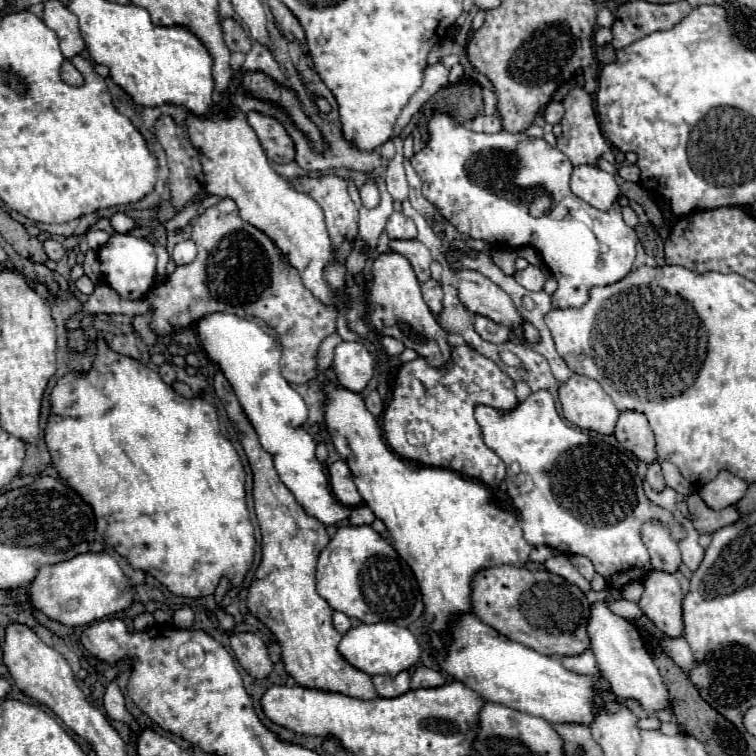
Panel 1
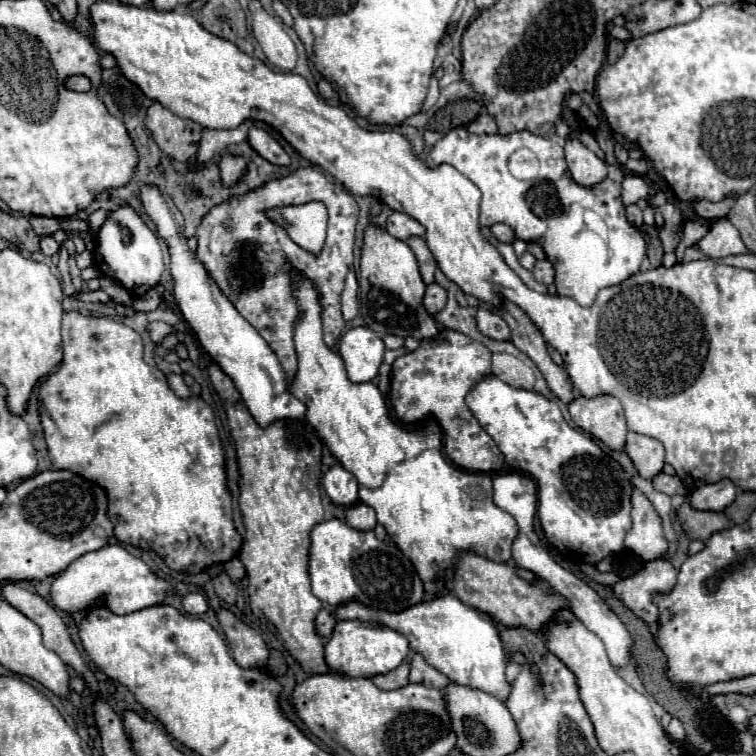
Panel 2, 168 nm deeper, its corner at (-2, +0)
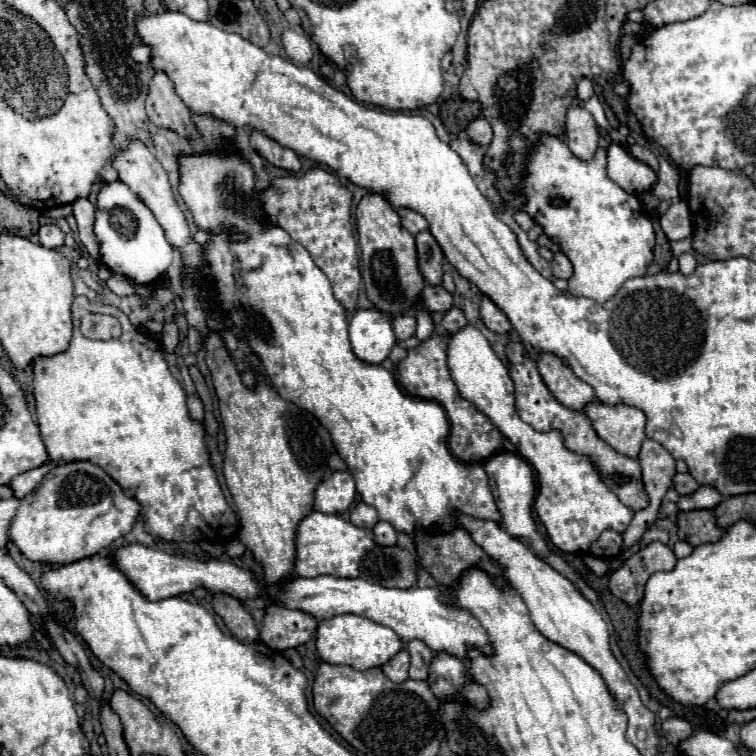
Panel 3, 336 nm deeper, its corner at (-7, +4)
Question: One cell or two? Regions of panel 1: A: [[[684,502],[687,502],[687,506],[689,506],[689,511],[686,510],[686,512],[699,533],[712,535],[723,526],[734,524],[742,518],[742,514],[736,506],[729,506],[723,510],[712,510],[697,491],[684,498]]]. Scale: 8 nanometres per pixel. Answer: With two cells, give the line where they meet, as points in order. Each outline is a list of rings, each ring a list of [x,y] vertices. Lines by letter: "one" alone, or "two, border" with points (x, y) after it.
A: one

